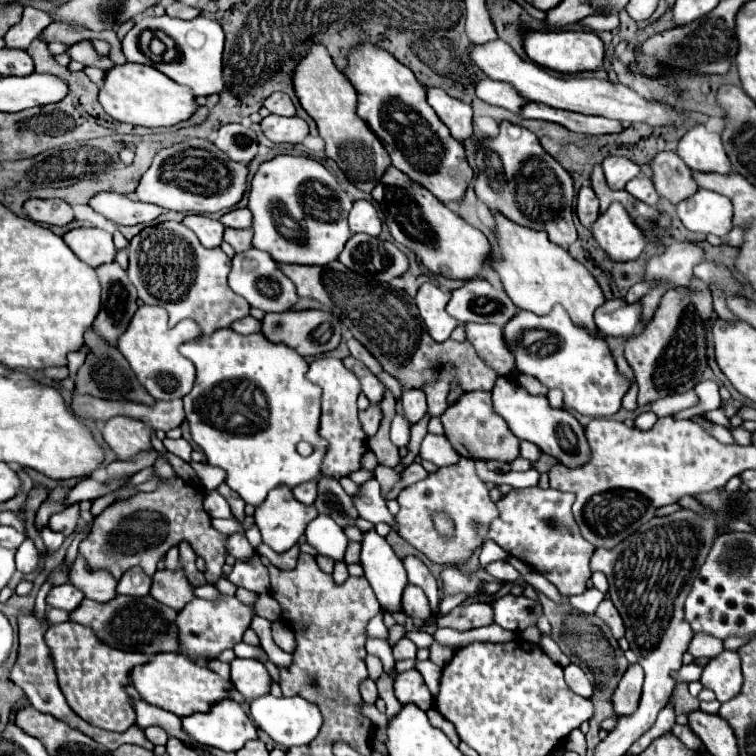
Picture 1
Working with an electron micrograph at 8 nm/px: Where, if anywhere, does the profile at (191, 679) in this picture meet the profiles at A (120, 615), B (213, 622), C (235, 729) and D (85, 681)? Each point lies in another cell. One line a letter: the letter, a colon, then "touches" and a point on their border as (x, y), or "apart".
A: touches (167, 652)
B: touches (192, 659)
C: touches (209, 711)
D: touches (136, 666)

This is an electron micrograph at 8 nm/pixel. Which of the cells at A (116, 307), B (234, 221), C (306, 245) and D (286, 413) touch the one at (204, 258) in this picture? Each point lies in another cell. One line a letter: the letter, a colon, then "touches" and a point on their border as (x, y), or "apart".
A: touches (132, 284)
B: apart
C: apart
D: touches (215, 331)

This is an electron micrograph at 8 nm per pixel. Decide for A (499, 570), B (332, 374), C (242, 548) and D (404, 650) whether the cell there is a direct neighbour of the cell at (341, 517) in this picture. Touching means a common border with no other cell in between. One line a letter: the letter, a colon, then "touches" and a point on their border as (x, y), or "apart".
A: apart
B: touches (330, 478)
C: apart
D: apart

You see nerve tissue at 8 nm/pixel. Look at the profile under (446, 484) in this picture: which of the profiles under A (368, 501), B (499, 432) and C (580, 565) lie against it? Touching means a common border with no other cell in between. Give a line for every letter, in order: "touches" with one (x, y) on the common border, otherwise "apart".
A: touches (396, 523)
B: touches (467, 457)
C: touches (492, 520)

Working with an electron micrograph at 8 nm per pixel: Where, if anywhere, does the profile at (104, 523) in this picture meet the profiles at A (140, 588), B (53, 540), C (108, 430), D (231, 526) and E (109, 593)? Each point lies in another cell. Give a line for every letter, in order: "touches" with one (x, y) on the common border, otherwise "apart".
A: touches (134, 566)
B: apart
C: apart
D: touches (217, 529)
E: touches (96, 567)

